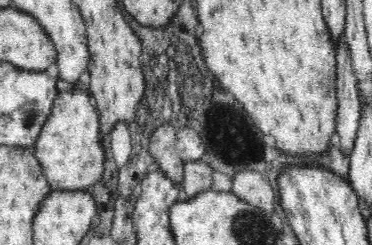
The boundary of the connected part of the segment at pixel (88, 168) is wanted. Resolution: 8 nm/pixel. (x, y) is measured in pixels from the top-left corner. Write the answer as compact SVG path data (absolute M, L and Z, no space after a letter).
M60 86L55 104L52 105L51 117L43 126L43 130L32 149L52 191L86 191L89 186L94 186L102 180L102 174L104 174L104 146L102 145L102 134L100 134L99 111L96 110L96 104L87 90L74 86Z

